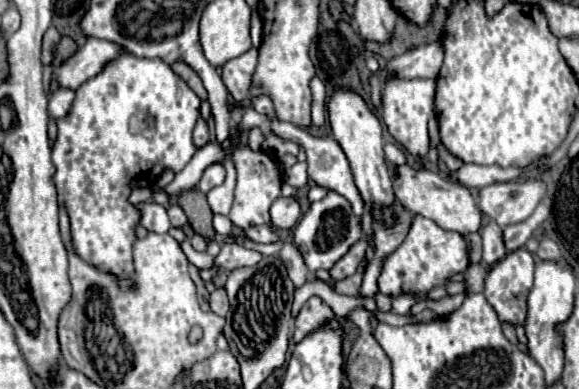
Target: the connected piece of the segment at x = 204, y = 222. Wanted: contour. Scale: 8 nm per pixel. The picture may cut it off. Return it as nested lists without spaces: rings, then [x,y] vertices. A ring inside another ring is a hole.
[[[187,191],[187,193],[179,195],[179,205],[185,211],[193,231],[199,233],[201,237],[205,237],[207,241],[211,241],[211,237],[215,237],[215,231],[211,225],[213,213],[207,207],[207,197],[199,191]]]

